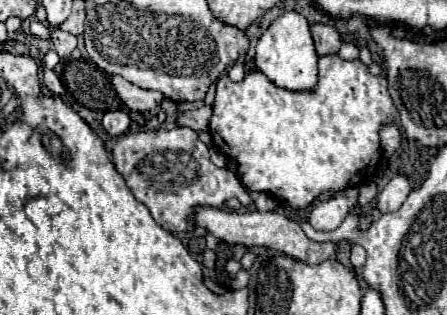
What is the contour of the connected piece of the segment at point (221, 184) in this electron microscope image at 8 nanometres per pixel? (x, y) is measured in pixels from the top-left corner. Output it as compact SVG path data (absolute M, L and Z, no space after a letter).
M171 128L155 132L135 132L117 138L111 158L119 174L125 178L133 196L143 202L155 222L171 234L189 232L195 228L195 208L221 208L225 200L237 198L248 206L252 198L231 168L217 168L209 160L209 146L205 146L191 128Z

